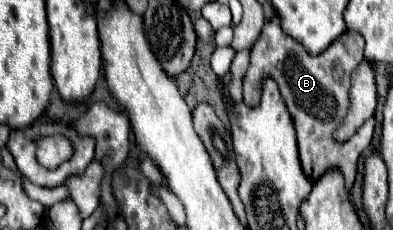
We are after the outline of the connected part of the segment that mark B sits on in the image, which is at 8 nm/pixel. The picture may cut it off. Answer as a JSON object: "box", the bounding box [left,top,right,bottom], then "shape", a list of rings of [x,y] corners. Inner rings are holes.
{"box":[244,17,374,189],"shape":[[[278,17],[266,21],[260,37],[250,49],[250,65],[244,75],[244,103],[246,105],[260,103],[262,81],[266,77],[278,83],[280,95],[286,103],[286,109],[296,129],[300,165],[304,167],[306,177],[312,181],[318,181],[330,169],[338,169],[344,175],[346,189],[350,189],[356,177],[358,157],[370,145],[374,119],[368,119],[364,125],[360,125],[360,129],[356,129],[356,133],[344,143],[332,139],[332,131],[344,117],[348,107],[350,73],[362,59],[364,59],[364,39],[360,33],[346,31],[336,41],[332,41],[332,45],[324,53],[312,57],[298,41],[294,41],[290,35],[282,31]]]}

